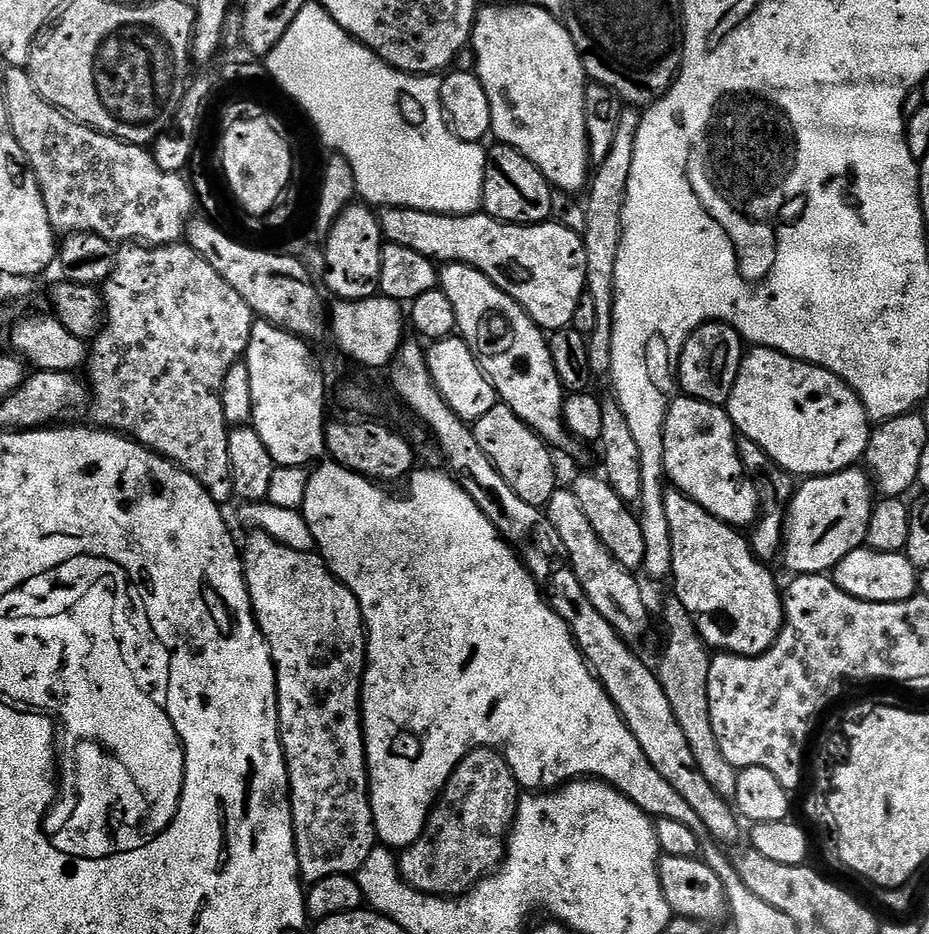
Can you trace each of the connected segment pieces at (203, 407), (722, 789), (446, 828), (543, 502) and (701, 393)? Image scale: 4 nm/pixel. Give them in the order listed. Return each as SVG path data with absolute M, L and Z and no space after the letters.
M139 242L129 243L127 246L115 253L116 265L112 267L112 273L102 285L104 297L104 320L106 323L96 333L87 353L86 375L87 383L90 385L90 412L92 408L91 423L95 427L105 429L109 432L119 432L127 436L129 440L155 452L158 456L165 456L172 463L177 464L182 470L186 470L201 484L214 498L214 502L221 506L227 505L228 499L233 499L232 471L230 470L230 450L228 449L228 433L230 426L224 417L222 410L222 382L226 378L226 370L234 366L245 355L247 344L250 342L251 328L254 321L254 313L246 298L206 262L202 254L198 254L187 242L165 244L163 246L145 246Z
M669 598L664 604L664 649L660 652L660 665L655 665L654 671L662 682L662 690L666 690L666 698L670 701L670 710L674 718L678 718L678 726L682 726L682 734L686 734L686 742L690 742L690 750L694 750L694 759L698 761L698 770L714 790L724 800L735 801L738 790L738 770L726 757L718 746L718 738L714 738L714 726L710 722L710 666L712 665L713 653L702 637L698 634L696 624L692 621L692 615L682 606L682 602L675 598Z
M473 748L458 762L440 795L436 797L428 821L418 839L399 853L400 877L414 890L428 896L455 898L469 892L479 880L493 875L504 860L508 833L520 805L522 789L509 757L495 748Z
M499 402L489 412L482 414L482 418L475 420L472 433L478 446L482 446L486 458L490 458L494 470L498 470L498 474L502 474L502 478L510 482L510 490L514 490L514 494L518 494L522 502L530 502L530 506L535 508L547 509L558 481L556 464L552 461L554 452L545 444L544 439L533 428L526 426L526 422L522 422L522 418L514 414L514 410Z
M715 322L703 324L701 328L696 328L689 334L684 349L680 351L679 391L707 404L727 405L734 390L734 382L738 378L740 361L745 355L745 345L730 325Z

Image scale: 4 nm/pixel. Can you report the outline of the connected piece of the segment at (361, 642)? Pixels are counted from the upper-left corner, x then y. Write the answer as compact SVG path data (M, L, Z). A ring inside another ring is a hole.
M253 531L252 536L245 544L242 544L242 559L244 561L244 581L248 587L248 597L252 599L252 612L256 616L256 625L260 628L260 632L264 635L264 640L268 643L268 649L272 655L272 661L276 667L276 701L278 702L278 710L280 711L280 744L284 747L284 761L288 763L288 786L290 789L290 799L292 801L292 825L294 826L294 834L296 835L296 857L298 858L298 866L300 867L300 875L305 881L315 882L322 878L330 878L331 876L350 876L360 869L362 862L366 862L366 857L370 854L372 848L377 847L378 837L376 834L376 824L372 820L372 805L368 795L368 756L364 753L364 730L362 727L362 685L364 683L364 669L366 661L370 656L370 640L366 635L366 621L364 619L364 610L358 602L355 591L349 588L345 581L337 578L331 567L325 564L319 555L312 552L299 552L298 550L290 550L286 546L282 546L266 535L264 532Z

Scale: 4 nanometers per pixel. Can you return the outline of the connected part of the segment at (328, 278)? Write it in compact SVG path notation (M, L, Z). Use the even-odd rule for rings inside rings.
M353 202L344 208L327 234L324 244L324 264L328 269L324 272L323 287L333 292L333 297L342 300L368 300L377 295L380 287L380 271L382 270L382 250L386 241L384 231L380 229L379 215L367 203Z

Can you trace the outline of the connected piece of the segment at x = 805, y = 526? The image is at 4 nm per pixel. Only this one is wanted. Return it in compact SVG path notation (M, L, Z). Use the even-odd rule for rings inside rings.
M853 466L801 484L786 509L782 561L792 574L828 574L846 554L864 544L874 503L874 481L863 467Z

